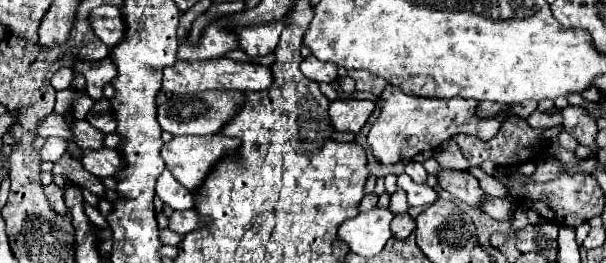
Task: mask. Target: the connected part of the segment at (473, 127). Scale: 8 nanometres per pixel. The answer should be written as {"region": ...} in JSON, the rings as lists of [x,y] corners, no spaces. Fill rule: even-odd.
{"region":[[[387,85],[387,89],[381,93],[381,101],[383,101],[383,109],[381,109],[377,123],[371,127],[367,143],[371,147],[373,157],[383,165],[413,159],[417,153],[437,149],[443,141],[447,141],[459,133],[479,137],[481,141],[489,141],[497,135],[501,123],[507,119],[505,111],[495,117],[487,117],[487,119],[477,117],[475,115],[477,101],[473,101],[473,99],[407,97],[401,89],[395,89],[395,85]]]}

